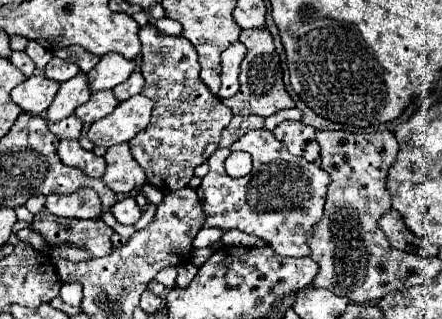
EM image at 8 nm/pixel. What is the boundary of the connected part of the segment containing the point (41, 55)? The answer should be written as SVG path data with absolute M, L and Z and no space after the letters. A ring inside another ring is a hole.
M30 41L30 43L28 43L26 53L28 53L28 57L34 61L36 69L44 69L44 65L52 59L52 53L46 51L42 45L38 45L36 41Z

